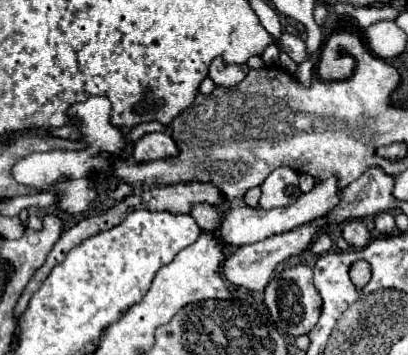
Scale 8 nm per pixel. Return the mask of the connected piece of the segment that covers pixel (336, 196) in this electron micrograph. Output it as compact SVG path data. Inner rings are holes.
M330 177L330 181L318 181L312 191L308 193L302 193L298 197L298 201L294 205L288 205L288 207L282 207L282 209L262 209L262 207L238 207L238 209L230 209L220 227L216 229L216 235L220 235L220 239L226 243L226 245L248 245L248 243L256 243L256 241L262 241L270 235L278 235L278 233L286 233L290 229L296 229L304 223L310 223L318 217L324 217L330 209L334 209L334 205L338 205L340 201L340 189L338 189L338 177Z

